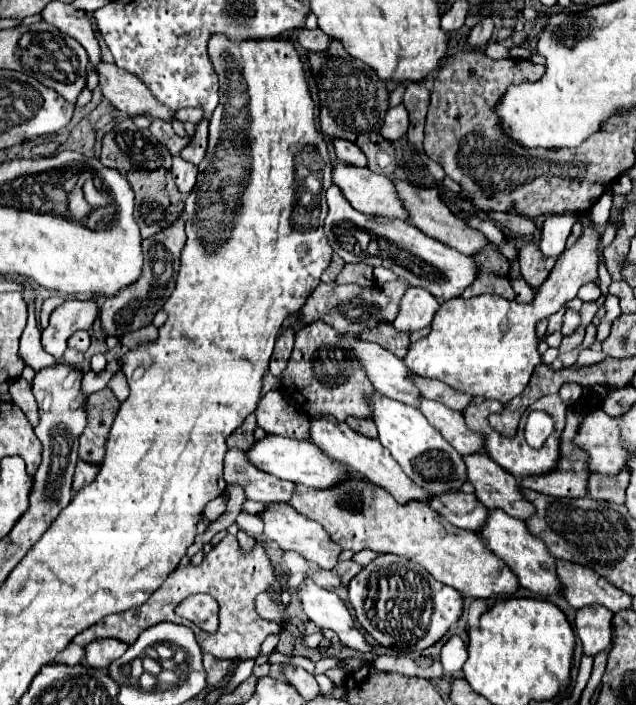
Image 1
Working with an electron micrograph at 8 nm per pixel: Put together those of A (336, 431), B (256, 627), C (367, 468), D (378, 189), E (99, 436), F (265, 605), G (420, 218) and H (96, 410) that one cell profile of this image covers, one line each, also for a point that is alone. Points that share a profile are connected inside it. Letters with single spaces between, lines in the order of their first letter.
A C
B
D
E H
F
G

